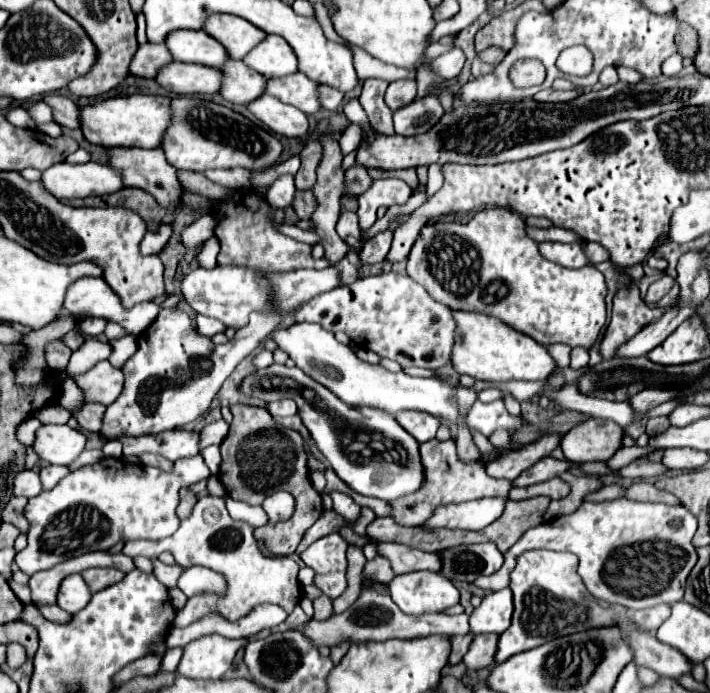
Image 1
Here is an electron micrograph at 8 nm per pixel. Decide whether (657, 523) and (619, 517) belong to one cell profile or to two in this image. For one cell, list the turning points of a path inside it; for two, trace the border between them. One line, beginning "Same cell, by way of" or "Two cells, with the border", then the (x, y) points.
Same cell, by way of (638, 521)

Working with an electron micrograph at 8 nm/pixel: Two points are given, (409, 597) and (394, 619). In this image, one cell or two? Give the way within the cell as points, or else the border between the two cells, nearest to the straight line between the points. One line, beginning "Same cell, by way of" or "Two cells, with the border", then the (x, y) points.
Two cells, with the border (389, 595), (394, 604), (404, 614), (412, 615), (413, 617), (421, 616), (422, 614), (444, 613)

